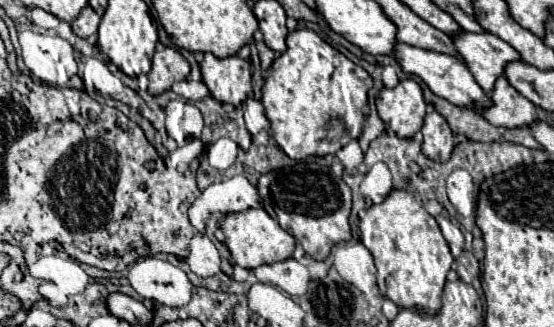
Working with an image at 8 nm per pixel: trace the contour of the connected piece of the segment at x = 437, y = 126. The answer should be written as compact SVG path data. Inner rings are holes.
M430 110L424 118L422 126L422 152L436 160L436 162L446 162L454 150L454 134L448 126L448 122L436 112Z

